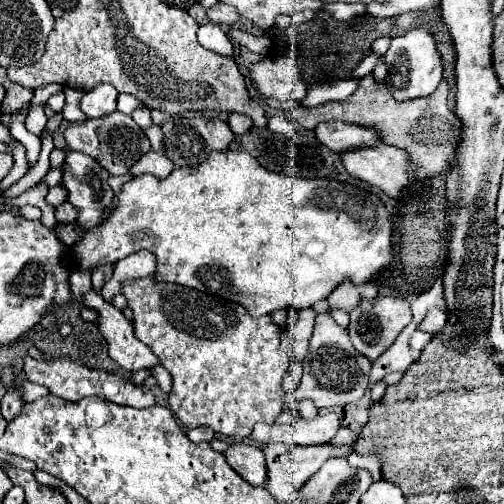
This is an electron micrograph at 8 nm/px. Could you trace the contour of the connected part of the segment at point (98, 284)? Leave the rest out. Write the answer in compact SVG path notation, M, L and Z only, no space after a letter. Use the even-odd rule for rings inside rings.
M98 265L92 269L92 285L94 285L94 291L100 291L102 293L102 287L104 283L112 277L112 265Z

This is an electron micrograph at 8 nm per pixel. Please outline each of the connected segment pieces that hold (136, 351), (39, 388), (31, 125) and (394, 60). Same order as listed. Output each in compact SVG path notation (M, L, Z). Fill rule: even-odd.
M88 293L84 297L84 305L100 313L98 327L108 341L108 353L122 369L148 369L158 363L156 355L152 355L152 351L134 337L134 329L124 313L106 303L102 295Z
M24 383L24 399L26 401L36 401L40 397L46 397L50 391L44 385L36 385L36 383Z
M30 105L30 111L28 111L28 117L24 121L26 129L34 135L40 135L44 125L46 125L46 115L44 115L44 105Z
M414 29L402 37L394 37L390 43L390 49L386 51L386 63L388 63L386 87L392 91L392 97L396 101L428 97L442 81L440 53L436 51L434 37L426 29Z

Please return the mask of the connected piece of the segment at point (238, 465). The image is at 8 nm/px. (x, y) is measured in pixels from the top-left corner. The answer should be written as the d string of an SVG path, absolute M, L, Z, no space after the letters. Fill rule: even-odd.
M236 443L230 445L224 453L226 461L230 467L246 479L250 485L264 485L266 483L266 461L264 453L256 445L246 445L246 443Z

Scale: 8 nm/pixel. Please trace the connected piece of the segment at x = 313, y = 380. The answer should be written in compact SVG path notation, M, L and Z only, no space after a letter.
M330 311L330 313L316 315L316 325L314 325L314 333L310 337L310 347L302 361L302 367L304 367L302 383L294 391L296 401L310 399L310 401L314 401L316 407L322 409L322 407L348 405L348 403L362 399L362 395L368 387L372 363L364 355L358 355L358 351L352 347L348 331L344 329L348 325L348 321L350 319L348 319L346 311Z

